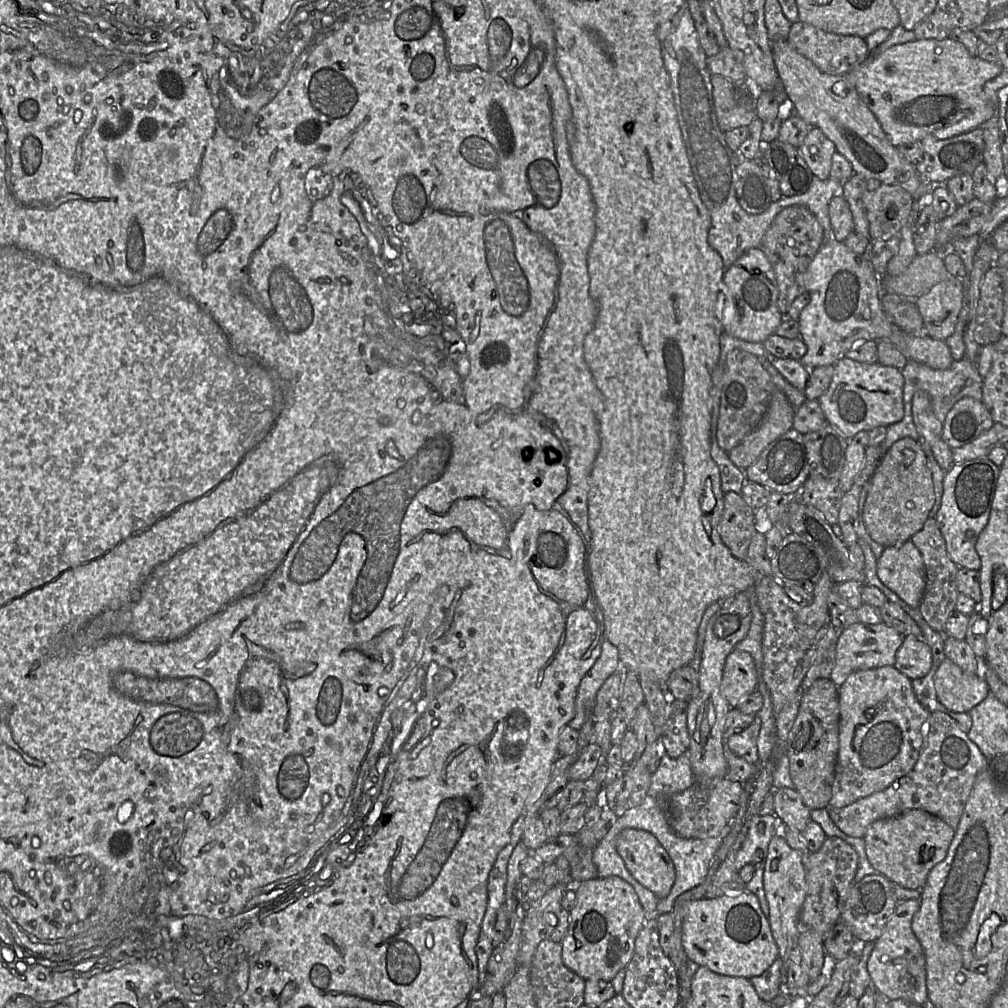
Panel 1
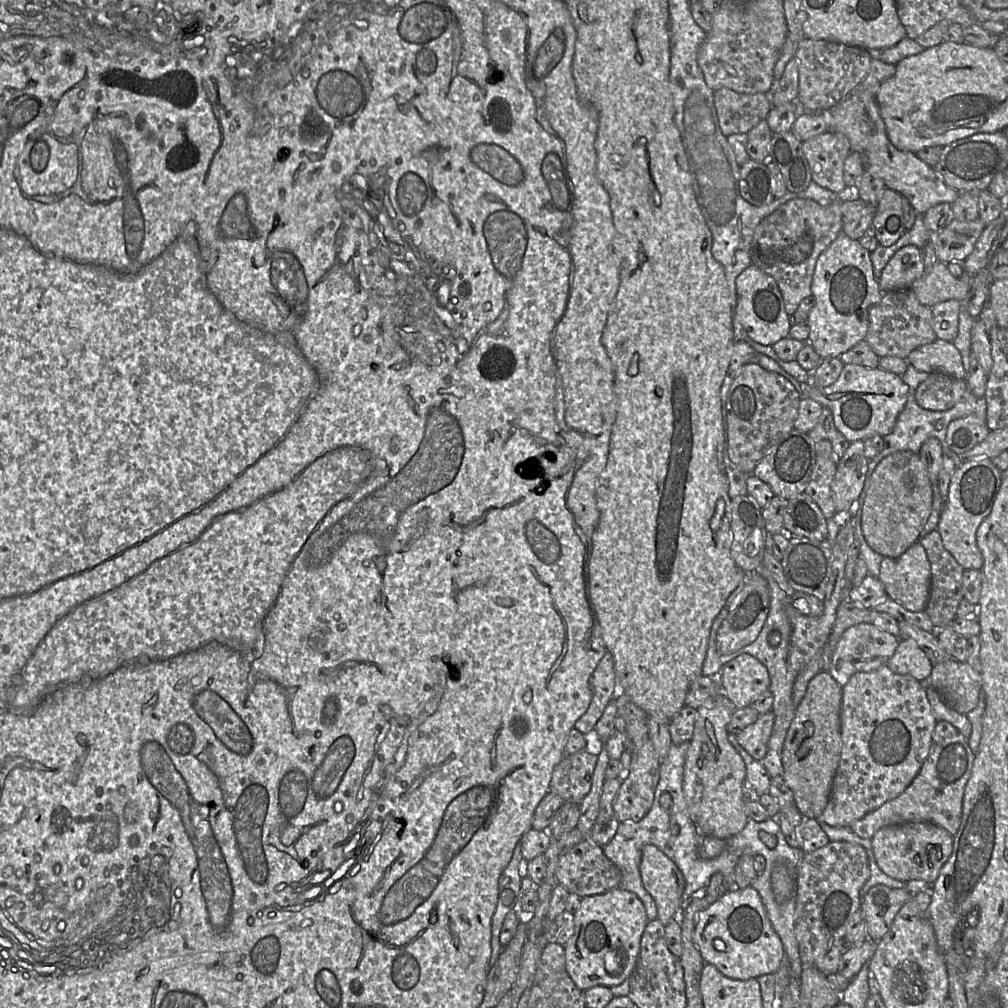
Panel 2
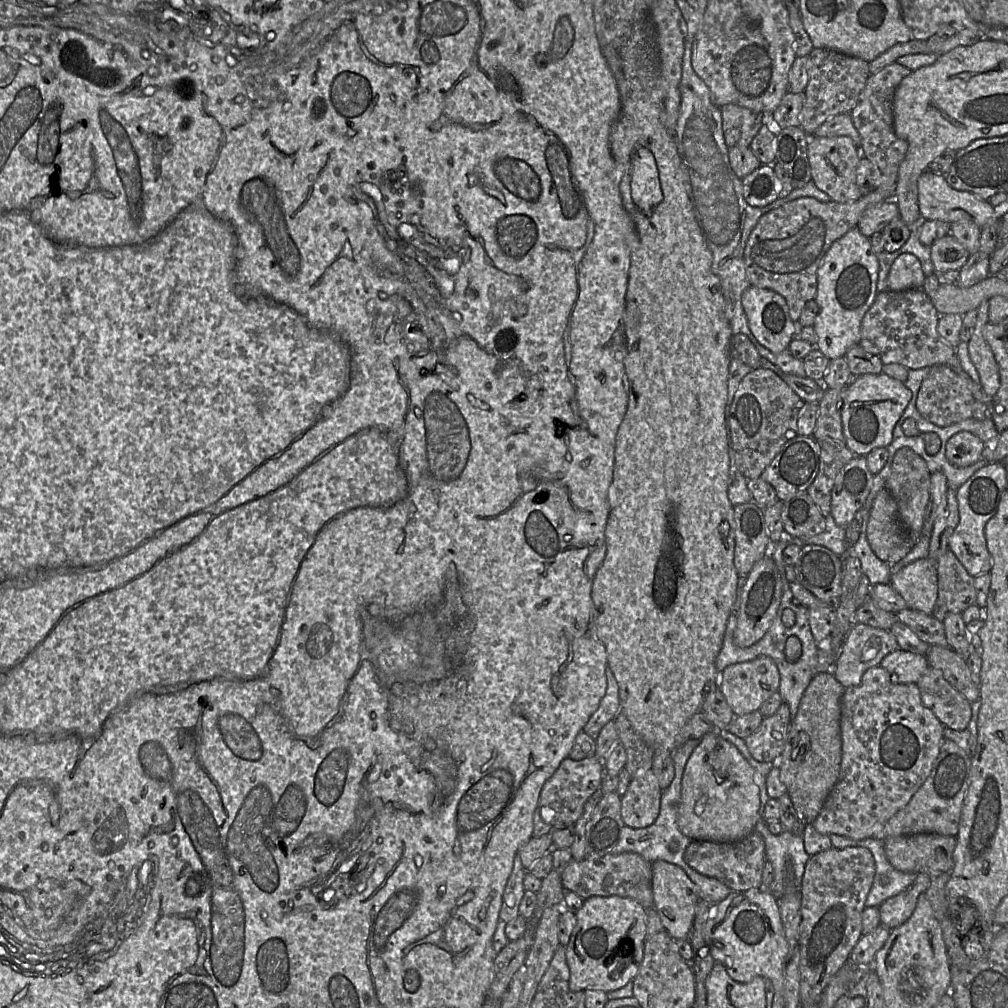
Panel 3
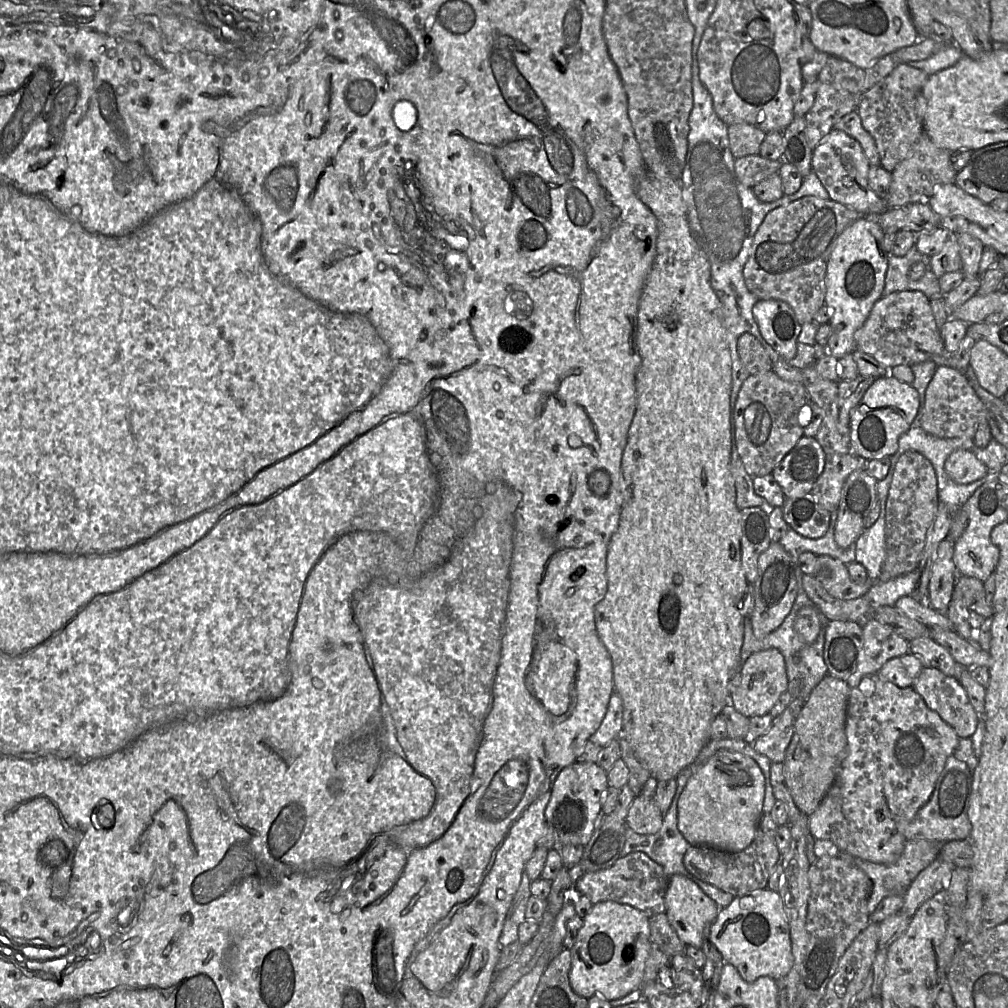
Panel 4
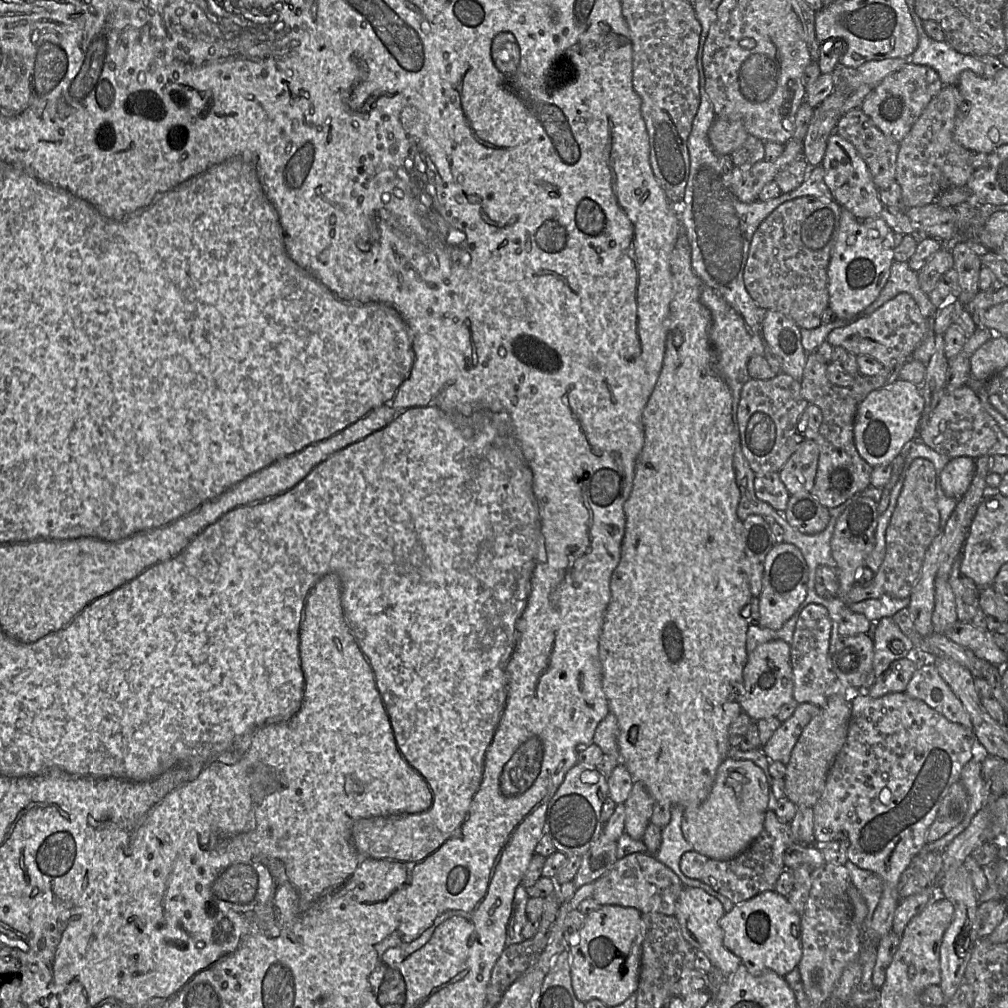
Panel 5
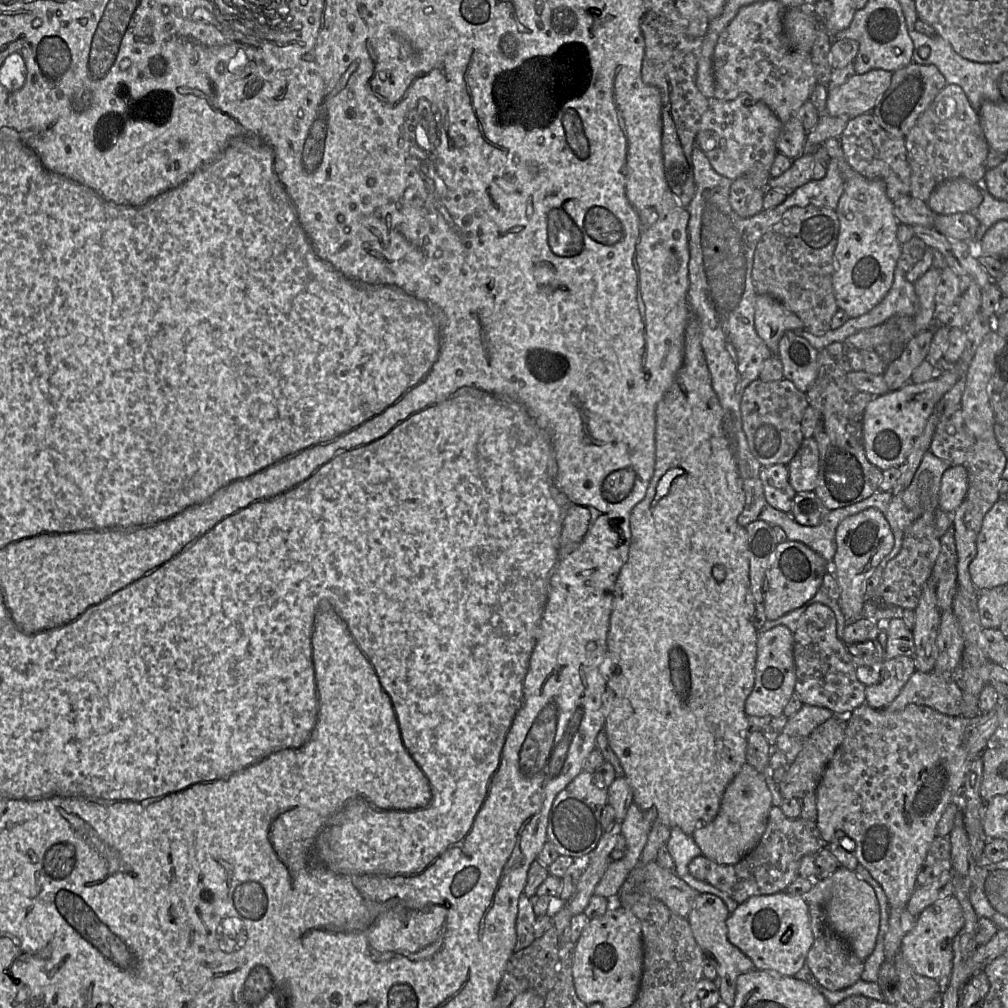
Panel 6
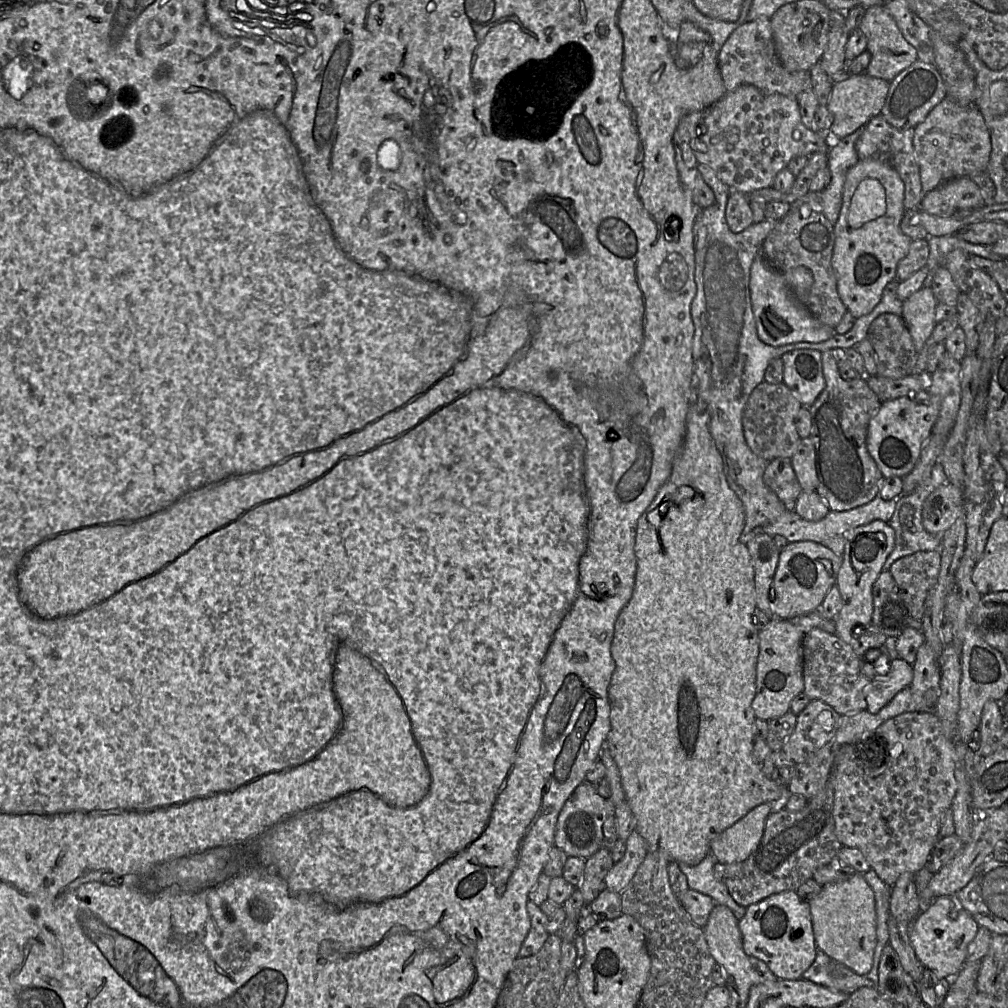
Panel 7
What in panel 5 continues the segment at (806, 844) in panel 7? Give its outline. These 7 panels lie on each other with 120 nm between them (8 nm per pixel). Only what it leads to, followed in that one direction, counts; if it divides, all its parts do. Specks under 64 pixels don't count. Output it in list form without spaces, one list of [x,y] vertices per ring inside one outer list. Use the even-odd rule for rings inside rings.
[[[768,810],[761,833],[742,854],[730,860],[720,861],[692,850],[681,857],[680,869],[687,877],[707,884],[736,905],[760,893],[775,890],[780,875],[788,869],[784,864],[784,853],[794,843],[796,840],[790,825],[782,823],[774,810]]]

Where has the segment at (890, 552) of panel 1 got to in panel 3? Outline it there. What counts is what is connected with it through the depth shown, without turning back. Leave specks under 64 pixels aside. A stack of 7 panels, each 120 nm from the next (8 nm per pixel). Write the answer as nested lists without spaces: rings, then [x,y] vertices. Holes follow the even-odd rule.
[[[921,558],[893,571],[889,584],[903,597],[908,608],[932,615],[938,592],[934,560]]]

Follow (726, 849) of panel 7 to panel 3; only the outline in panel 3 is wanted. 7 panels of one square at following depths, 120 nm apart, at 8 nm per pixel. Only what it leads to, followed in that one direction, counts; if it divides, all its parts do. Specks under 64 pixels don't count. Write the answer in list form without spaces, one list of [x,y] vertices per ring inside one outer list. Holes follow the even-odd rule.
[[[721,730],[705,734],[688,759],[682,777],[681,799],[677,823],[679,830],[691,840],[737,842],[751,834],[760,815],[760,789],[754,780],[754,769],[741,752],[719,735]]]

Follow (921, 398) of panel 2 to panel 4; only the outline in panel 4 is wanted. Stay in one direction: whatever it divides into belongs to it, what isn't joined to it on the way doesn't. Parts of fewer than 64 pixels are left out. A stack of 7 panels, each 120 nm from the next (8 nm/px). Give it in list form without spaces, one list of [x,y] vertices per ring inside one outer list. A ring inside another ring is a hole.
[[[938,366],[925,391],[921,427],[938,438],[974,439],[981,423],[987,421],[987,408],[970,385],[964,372],[950,366]]]

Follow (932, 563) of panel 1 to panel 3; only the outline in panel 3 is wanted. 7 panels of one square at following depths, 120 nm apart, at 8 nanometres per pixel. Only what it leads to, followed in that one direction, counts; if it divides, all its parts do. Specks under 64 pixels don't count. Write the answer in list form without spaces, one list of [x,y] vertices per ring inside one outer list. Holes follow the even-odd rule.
[[[947,550],[936,561],[938,592],[932,616],[943,622],[948,614],[962,613],[969,606],[976,605],[977,592],[974,577]]]

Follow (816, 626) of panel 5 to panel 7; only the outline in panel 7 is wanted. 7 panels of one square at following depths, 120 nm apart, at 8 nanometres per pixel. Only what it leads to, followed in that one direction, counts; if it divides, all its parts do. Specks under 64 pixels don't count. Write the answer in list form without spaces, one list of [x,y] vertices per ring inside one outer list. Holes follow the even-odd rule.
[[[819,628],[808,631],[802,641],[804,690],[809,699],[830,705],[840,716],[867,709],[866,693],[870,685],[860,669],[860,657],[849,644]]]

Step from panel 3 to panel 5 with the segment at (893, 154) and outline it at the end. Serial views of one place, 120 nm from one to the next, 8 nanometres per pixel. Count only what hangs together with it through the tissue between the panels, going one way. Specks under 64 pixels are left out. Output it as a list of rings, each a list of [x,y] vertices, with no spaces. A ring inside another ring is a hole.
[[[907,62],[898,71],[888,75],[873,87],[865,97],[860,109],[886,137],[900,143],[932,98],[943,87],[938,73],[933,68]]]

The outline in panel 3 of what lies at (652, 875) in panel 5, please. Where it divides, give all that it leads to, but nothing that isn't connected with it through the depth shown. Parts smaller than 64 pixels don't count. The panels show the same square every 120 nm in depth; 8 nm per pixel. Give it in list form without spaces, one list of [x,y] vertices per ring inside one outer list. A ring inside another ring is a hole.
[[[633,852],[607,854],[600,858],[585,858],[581,861],[572,859],[561,873],[561,881],[565,891],[574,892],[584,900],[592,896],[617,895],[636,900],[646,910],[655,909],[651,864]]]

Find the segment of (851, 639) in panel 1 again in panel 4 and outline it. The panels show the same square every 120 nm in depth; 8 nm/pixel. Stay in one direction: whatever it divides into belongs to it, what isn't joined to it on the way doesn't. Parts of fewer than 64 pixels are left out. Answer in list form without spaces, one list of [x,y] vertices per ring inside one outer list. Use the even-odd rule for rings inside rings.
[[[873,618],[860,623],[864,623],[863,650],[856,671],[846,680],[851,689],[856,688],[863,677],[878,673],[887,661],[910,653],[909,642],[890,626]]]

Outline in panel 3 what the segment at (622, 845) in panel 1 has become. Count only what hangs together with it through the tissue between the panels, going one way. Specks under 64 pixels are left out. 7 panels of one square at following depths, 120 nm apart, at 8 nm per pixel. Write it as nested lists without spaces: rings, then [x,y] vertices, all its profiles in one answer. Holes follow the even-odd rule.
[[[658,860],[652,866],[652,890],[654,908],[658,912],[665,930],[673,939],[688,939],[692,932],[696,907],[701,901],[696,885],[690,880],[684,870],[672,863]]]

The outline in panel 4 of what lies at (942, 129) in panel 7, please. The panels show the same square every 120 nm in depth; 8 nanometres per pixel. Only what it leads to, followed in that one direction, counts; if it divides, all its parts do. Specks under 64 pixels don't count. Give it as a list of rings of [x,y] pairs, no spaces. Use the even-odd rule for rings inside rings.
[[[923,132],[909,155],[890,172],[892,180],[889,192],[883,199],[887,206],[893,208],[925,201],[932,195],[936,186],[954,183],[957,172],[950,160],[951,153],[946,149],[937,147]]]

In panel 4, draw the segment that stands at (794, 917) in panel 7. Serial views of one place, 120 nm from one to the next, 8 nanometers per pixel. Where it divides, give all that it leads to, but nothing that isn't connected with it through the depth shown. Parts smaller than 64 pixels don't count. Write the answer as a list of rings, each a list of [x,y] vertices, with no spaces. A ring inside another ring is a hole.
[[[770,889],[734,897],[730,905],[720,910],[707,939],[721,953],[725,963],[735,966],[747,983],[763,976],[783,979],[793,966],[789,923],[778,892]]]

